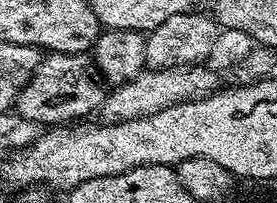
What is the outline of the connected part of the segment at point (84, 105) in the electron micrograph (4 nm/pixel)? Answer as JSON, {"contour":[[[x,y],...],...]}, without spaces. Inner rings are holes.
{"contour":[[[52,52],[43,55],[34,77],[20,90],[16,111],[25,120],[39,126],[66,126],[78,122],[81,116],[90,116],[99,111],[104,99],[103,81],[100,79],[94,61],[89,55],[77,52],[64,54]]]}

